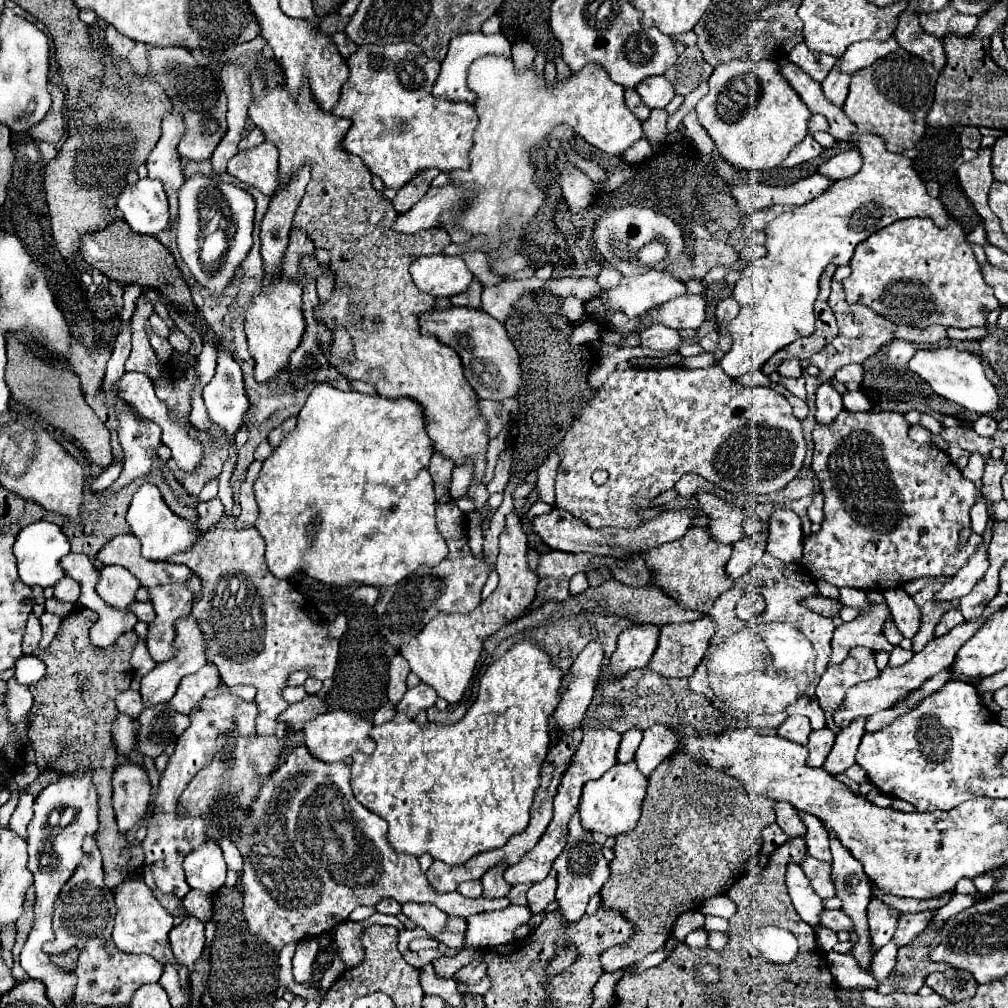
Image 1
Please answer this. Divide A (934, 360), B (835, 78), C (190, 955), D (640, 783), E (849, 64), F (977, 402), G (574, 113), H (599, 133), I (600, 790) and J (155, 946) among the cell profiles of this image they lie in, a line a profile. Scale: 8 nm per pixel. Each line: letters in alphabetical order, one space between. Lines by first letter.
A F
B
C
D I
E
G H
J

